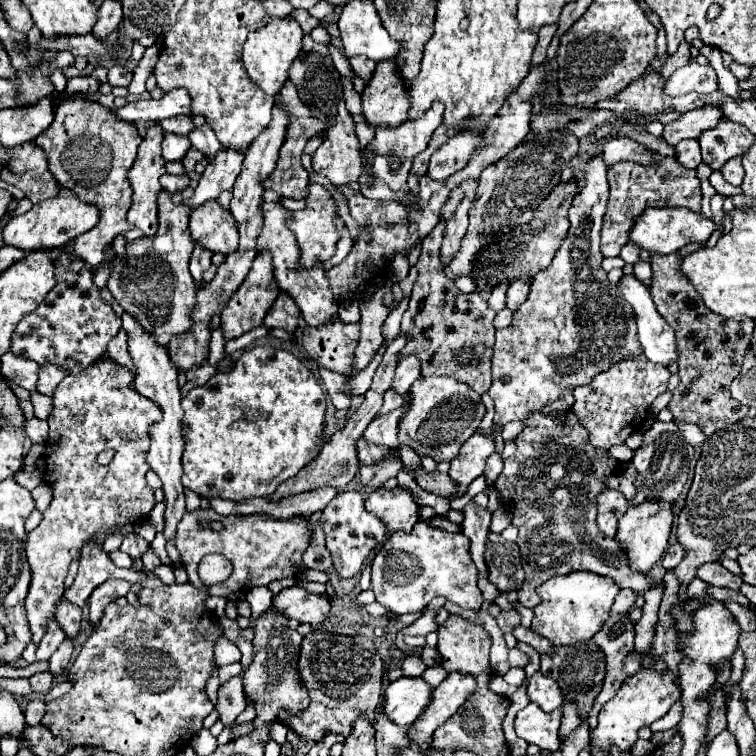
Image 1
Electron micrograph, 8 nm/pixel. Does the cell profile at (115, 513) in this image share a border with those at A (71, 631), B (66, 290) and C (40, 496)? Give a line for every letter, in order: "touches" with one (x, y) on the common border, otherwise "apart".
A: touches (56, 605)
B: touches (85, 368)
C: touches (52, 496)

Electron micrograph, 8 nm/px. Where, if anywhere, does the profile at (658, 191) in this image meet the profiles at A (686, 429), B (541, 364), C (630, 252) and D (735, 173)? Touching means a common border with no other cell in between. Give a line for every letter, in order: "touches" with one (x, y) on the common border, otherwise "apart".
A: apart
B: touches (603, 214)
C: touches (622, 247)
D: apart

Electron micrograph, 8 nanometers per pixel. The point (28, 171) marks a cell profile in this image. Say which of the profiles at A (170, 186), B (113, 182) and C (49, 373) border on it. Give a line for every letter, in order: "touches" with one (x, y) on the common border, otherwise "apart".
A: apart
B: touches (47, 163)
C: apart

